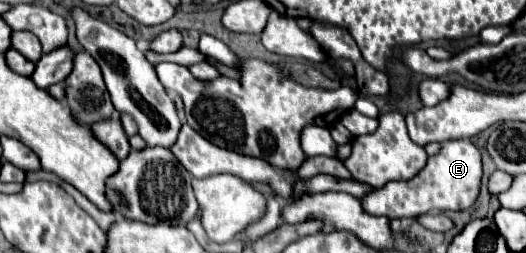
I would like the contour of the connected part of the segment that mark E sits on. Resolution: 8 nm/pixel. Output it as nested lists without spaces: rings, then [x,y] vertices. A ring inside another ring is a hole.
[[[466,139],[448,140],[442,142],[442,155],[428,157],[426,167],[410,181],[390,181],[382,189],[374,189],[370,195],[362,199],[362,207],[370,215],[386,215],[390,219],[404,219],[404,217],[418,217],[420,225],[424,225],[430,231],[446,233],[454,227],[454,221],[446,217],[444,213],[434,215],[432,211],[459,211],[468,209],[476,200],[480,191],[480,179],[482,179],[482,159],[480,151]],[[452,191],[456,191],[458,197],[452,197]]]

